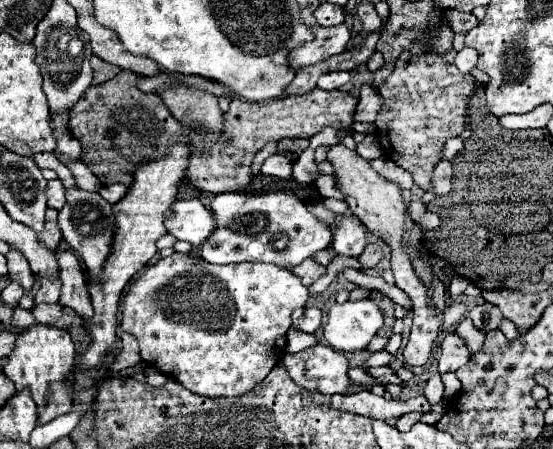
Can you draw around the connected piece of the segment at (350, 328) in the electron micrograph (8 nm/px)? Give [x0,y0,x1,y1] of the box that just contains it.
[325,298,383,350]

